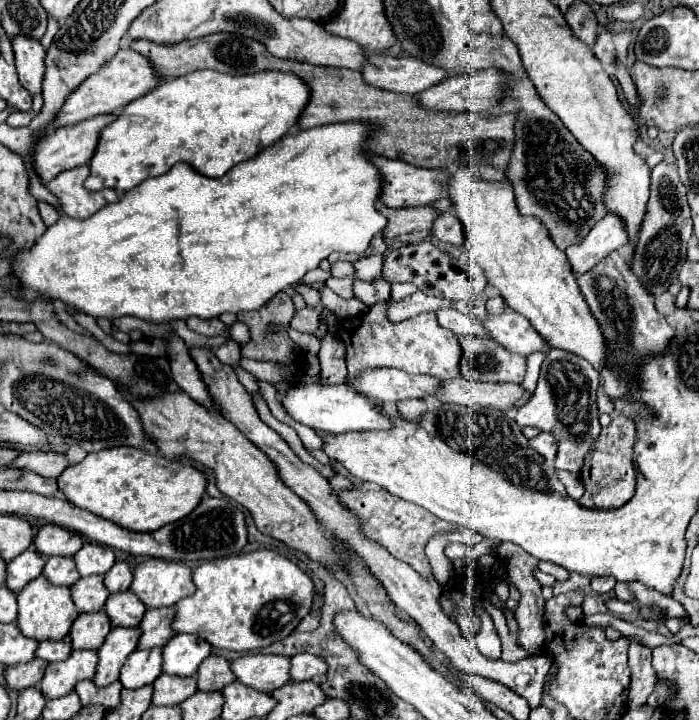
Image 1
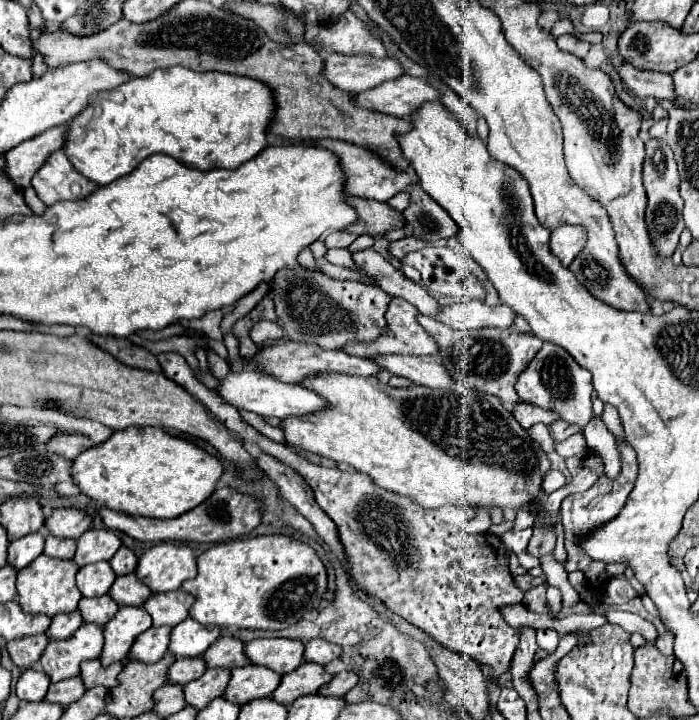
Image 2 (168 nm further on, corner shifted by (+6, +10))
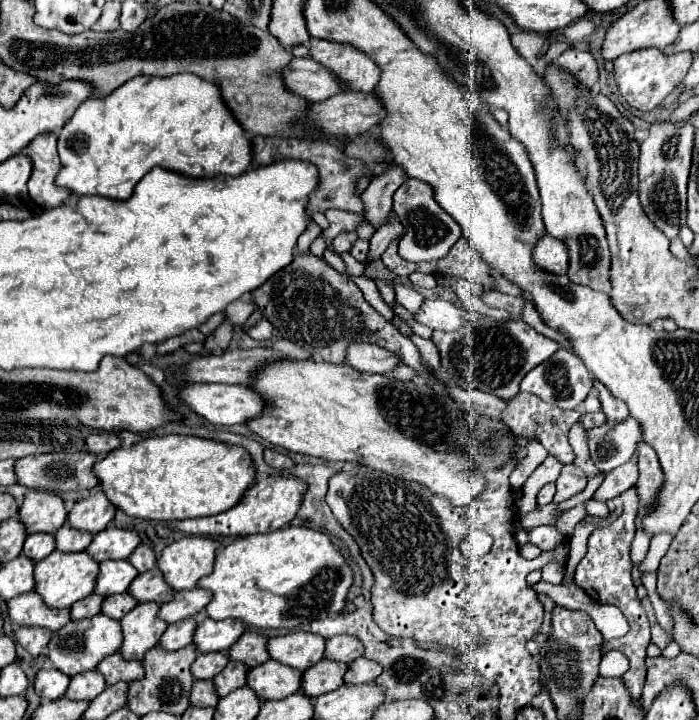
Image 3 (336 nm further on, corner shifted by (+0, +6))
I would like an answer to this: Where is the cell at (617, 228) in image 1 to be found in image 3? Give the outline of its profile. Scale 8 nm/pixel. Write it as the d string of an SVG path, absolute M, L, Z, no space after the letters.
M544 236L538 246L534 248L534 262L554 274L566 274L568 270L568 246L558 238Z

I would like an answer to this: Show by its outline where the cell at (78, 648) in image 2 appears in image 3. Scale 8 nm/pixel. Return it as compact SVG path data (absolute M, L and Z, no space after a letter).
M104 614L86 618L86 620L78 620L78 622L68 622L62 630L52 634L52 640L48 644L48 658L52 660L56 670L62 670L64 674L68 674L70 678L80 674L80 672L88 672L92 668L96 668L96 664L118 652L118 648L122 646L122 628L120 622L114 618L108 618Z

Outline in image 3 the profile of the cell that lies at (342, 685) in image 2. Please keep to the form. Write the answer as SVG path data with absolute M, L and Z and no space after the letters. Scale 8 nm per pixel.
M358 658L350 664L346 676L344 676L344 684L354 684L354 686L360 686L360 684L368 684L368 682L374 682L378 676L380 676L382 668L380 664L372 662L372 660L366 660L366 658Z

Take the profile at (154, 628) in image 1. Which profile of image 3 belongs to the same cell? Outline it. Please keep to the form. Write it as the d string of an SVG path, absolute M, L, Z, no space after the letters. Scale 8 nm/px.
M204 588L180 590L180 592L174 592L174 598L170 602L160 606L158 616L164 622L174 624L174 622L180 622L184 618L196 616L210 600L212 600L212 594L208 590L204 590Z

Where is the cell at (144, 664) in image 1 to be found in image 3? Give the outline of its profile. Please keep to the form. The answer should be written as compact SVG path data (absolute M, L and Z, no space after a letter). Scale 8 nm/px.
M194 618L170 624L166 628L166 632L162 634L158 646L164 648L164 650L170 650L170 652L172 650L180 650L180 648L184 648L184 646L188 646L192 642L194 628L196 628L196 620Z

